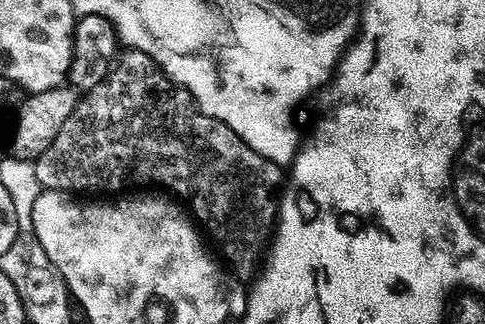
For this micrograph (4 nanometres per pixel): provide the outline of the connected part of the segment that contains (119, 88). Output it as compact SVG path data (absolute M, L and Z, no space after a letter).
M135 49L125 50L117 58L116 62L113 63L108 76L102 81L98 81L98 85L94 85L94 89L83 92L79 96L79 103L74 111L70 113L69 119L62 126L62 129L59 130L50 147L34 160L34 164L41 188L49 191L63 191L65 193L108 191L104 193L120 193L125 189L131 188L128 187L131 183L157 183L160 186L157 188L167 189L177 200L186 204L187 210L191 212L195 222L203 228L206 235L206 230L208 230L209 236L207 235L207 238L209 240L212 238L216 242L216 247L220 250L221 255L219 255L219 258L226 264L227 270L241 281L251 280L261 270L262 260L269 250L270 240L273 238L274 228L278 222L278 196L281 194L282 184L286 179L285 172L277 163L262 157L262 153L254 153L254 149L250 149L250 145L246 145L246 141L242 141L242 137L238 137L238 133L234 133L234 129L230 129L230 125L226 125L222 121L202 113L196 102L192 100L192 94L181 83L176 83L172 80L149 55Z

